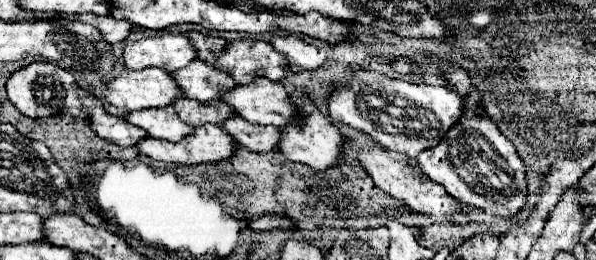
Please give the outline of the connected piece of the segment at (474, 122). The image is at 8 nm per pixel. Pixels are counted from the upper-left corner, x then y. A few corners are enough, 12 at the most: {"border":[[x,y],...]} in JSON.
{"border":[[442,71],[464,117],[420,171],[454,199],[512,219],[524,163],[484,115],[468,73]]}

